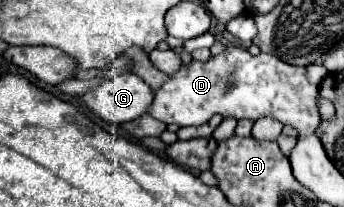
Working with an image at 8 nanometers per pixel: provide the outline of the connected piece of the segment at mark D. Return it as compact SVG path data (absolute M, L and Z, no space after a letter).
M226 47L224 53L210 57L204 63L192 61L188 67L182 65L180 71L174 73L154 93L154 101L148 113L166 125L176 123L180 127L202 125L216 113L222 117L250 121L272 117L282 125L294 127L298 131L298 137L306 137L312 135L322 123L318 99L320 87L308 81L306 67L284 63L268 53L252 57L242 47Z

